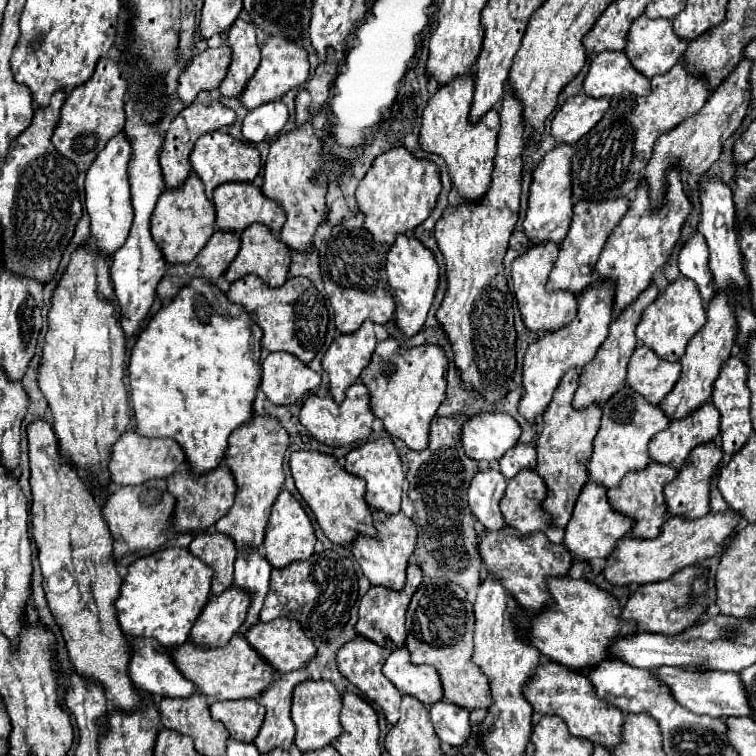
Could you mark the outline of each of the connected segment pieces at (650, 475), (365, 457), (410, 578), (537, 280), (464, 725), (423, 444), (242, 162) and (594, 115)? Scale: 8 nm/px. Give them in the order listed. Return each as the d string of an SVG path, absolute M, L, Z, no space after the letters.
M651 462L643 470L627 472L617 488L607 488L609 504L617 512L621 512L625 516L631 516L635 520L635 526L633 526L633 536L635 538L655 538L655 536L659 536L659 532L661 532L661 528L667 520L667 504L665 504L665 496L663 496L663 486L669 484L675 476L677 476L677 470L673 466Z
M379 438L377 442L365 442L363 446L353 448L345 456L345 460L347 460L345 470L367 482L365 500L373 510L381 510L381 512L387 512L387 514L397 514L401 510L405 472L403 472L399 454L397 454L391 438Z
M409 564L407 568L407 584L401 592L395 590L387 590L383 586L371 586L369 592L361 598L361 606L359 606L359 620L355 624L355 632L361 638L367 638L379 646L385 646L387 640L393 640L395 646L405 646L405 638L407 638L407 630L405 630L405 612L407 606L415 594L415 590L421 584L421 568L415 564Z
M547 242L547 244L537 244L533 248L529 248L527 252L523 252L521 256L517 256L511 264L511 278L513 278L513 288L515 288L515 298L519 302L519 310L523 316L525 326L531 332L551 332L551 330L559 330L561 326L567 326L575 314L577 314L577 296L571 294L569 290L547 290L547 280L549 280L549 272L555 264L559 252L559 244L555 242Z
M441 700L429 708L429 714L431 714L433 728L441 742L451 744L451 746L461 746L467 742L471 734L467 710Z
M387 338L377 344L369 366L361 372L361 382L369 390L371 412L383 420L385 430L393 438L403 440L411 450L425 450L429 446L429 424L445 400L447 364L441 346L423 344L405 350L393 338Z
M209 132L203 134L191 152L191 166L195 174L203 180L205 184L205 194L211 200L211 192L225 182L253 182L255 176L261 170L261 160L259 160L259 150L253 148L251 144L243 144L241 140L233 138L231 134L223 132Z
M583 92L565 100L551 122L551 136L557 144L575 144L607 112L609 98L591 98Z

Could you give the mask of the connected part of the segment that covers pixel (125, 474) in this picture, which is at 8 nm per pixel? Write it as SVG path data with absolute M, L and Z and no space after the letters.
M127 430L119 442L115 442L109 462L109 472L113 476L113 482L119 486L127 484L141 484L151 478L167 478L167 474L173 474L181 464L185 462L183 448L171 440L171 438L147 438L133 430Z

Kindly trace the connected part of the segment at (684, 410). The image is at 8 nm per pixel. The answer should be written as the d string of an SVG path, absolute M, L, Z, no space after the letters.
M715 290L713 300L707 308L707 322L705 326L691 338L687 344L687 350L681 358L681 378L677 380L675 388L669 392L669 396L661 402L661 408L669 416L669 420L679 420L697 410L701 404L705 404L711 398L713 382L721 370L721 364L731 356L731 348L737 338L737 320L735 320L735 308L731 306L731 298L723 294L721 290Z

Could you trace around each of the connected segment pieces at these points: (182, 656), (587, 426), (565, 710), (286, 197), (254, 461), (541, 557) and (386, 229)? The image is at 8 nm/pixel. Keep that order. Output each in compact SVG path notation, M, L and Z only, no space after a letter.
M233 636L229 644L221 648L195 646L187 640L179 648L171 648L175 666L183 676L187 676L201 694L217 700L237 700L237 698L255 698L263 688L271 686L277 678L277 672L247 644L243 636Z
M571 368L559 382L553 400L549 402L547 410L543 412L543 430L537 438L535 450L537 450L537 474L543 476L547 484L547 498L543 502L543 508L551 512L553 526L567 526L573 514L573 506L577 502L577 496L581 488L589 482L587 474L587 462L591 460L593 452L593 438L599 430L601 422L601 408L599 404L587 406L587 408L573 408L573 394L577 390L577 378L579 370Z
M555 662L539 664L533 676L529 678L527 686L523 686L523 696L529 700L535 712L561 716L573 736L587 738L593 744L601 744L609 750L621 742L621 728L623 728L625 714L619 712L619 708L611 706L609 702L603 702L595 694L591 680L585 674L579 674L577 670L571 670Z
M311 124L291 130L285 136L279 136L277 142L271 144L269 156L265 160L263 172L263 192L271 200L279 202L285 208L287 222L281 230L281 242L285 242L291 250L301 254L311 252L315 246L315 230L327 220L327 176L323 172L325 160L321 156L323 146L315 136L315 128Z
M253 412L253 418L239 426L229 436L229 448L225 452L225 462L235 476L237 482L237 496L231 510L217 520L215 530L221 534L231 536L237 542L237 550L263 544L265 526L271 516L271 506L277 494L283 488L285 472L283 472L283 458L289 448L289 432L281 426L281 422L273 416L259 416Z
M511 526L495 532L487 530L485 538L479 540L479 554L487 564L487 572L499 576L505 590L515 596L515 600L527 614L539 614L545 606L551 604L547 578L567 576L573 564L573 556L563 544L549 542L543 532L519 534L519 530Z
M395 148L377 156L357 188L357 208L365 216L365 228L381 244L393 244L399 234L421 226L435 208L441 192L439 170L429 160L417 160L409 150Z

